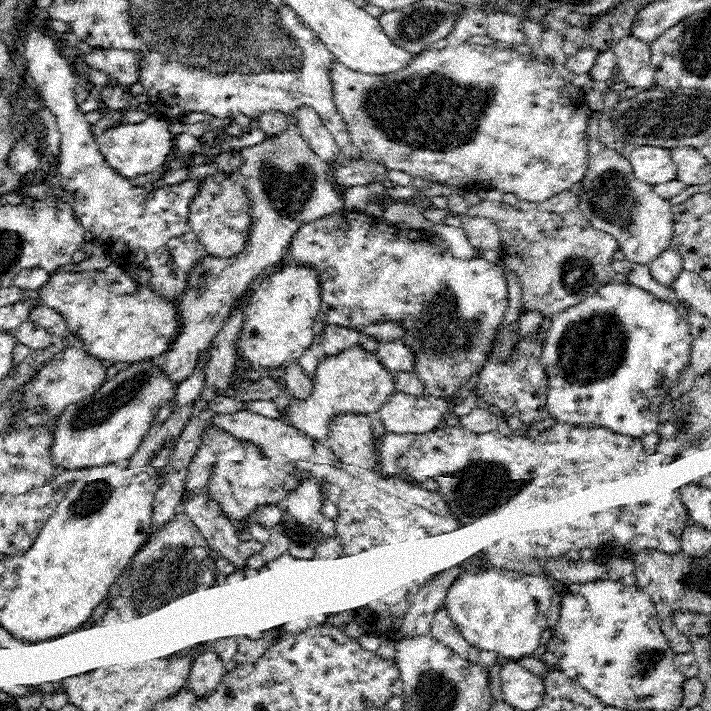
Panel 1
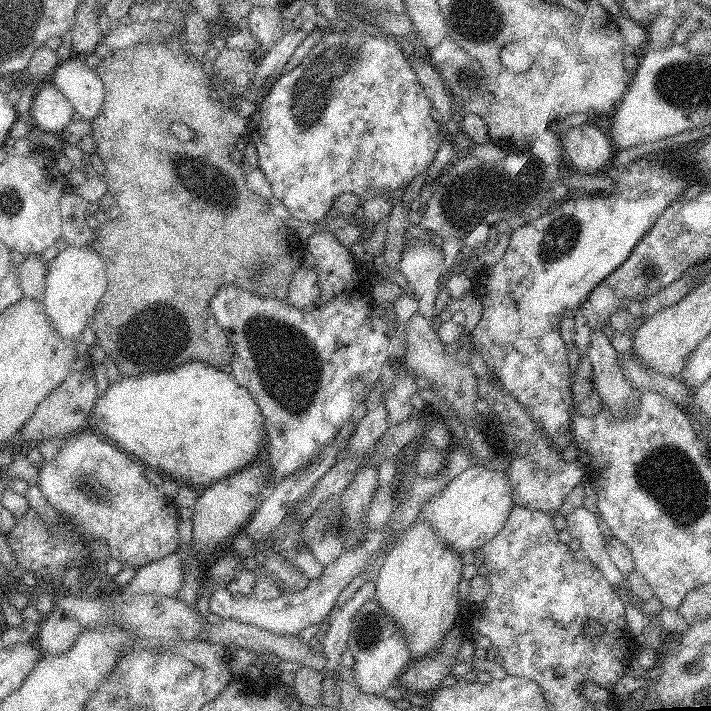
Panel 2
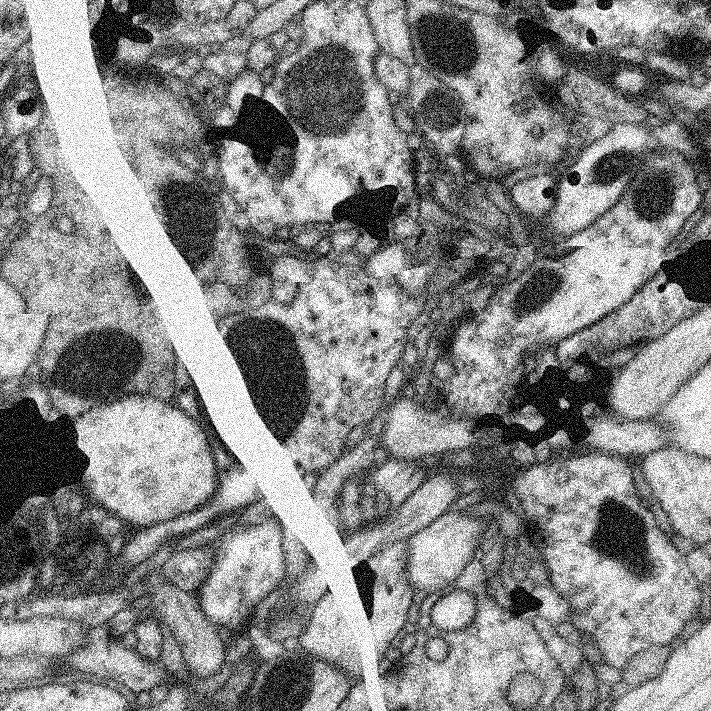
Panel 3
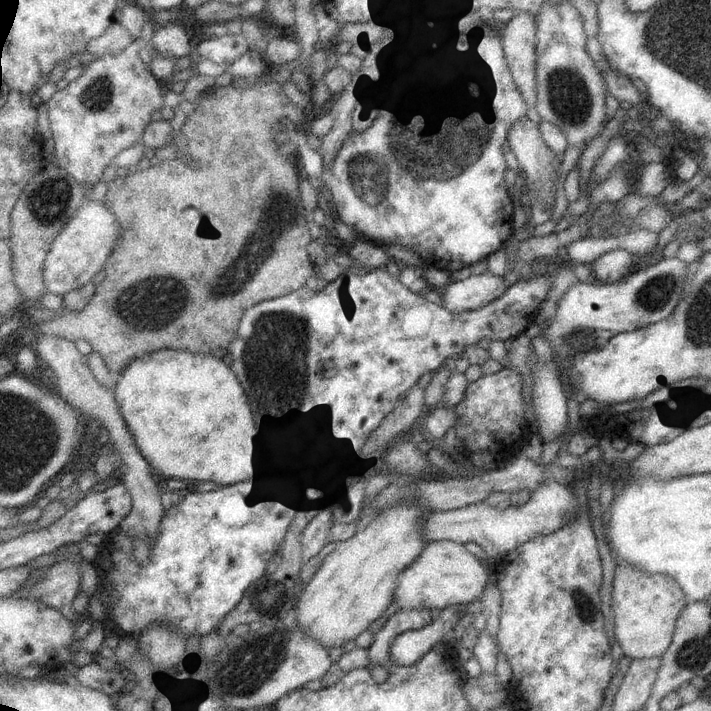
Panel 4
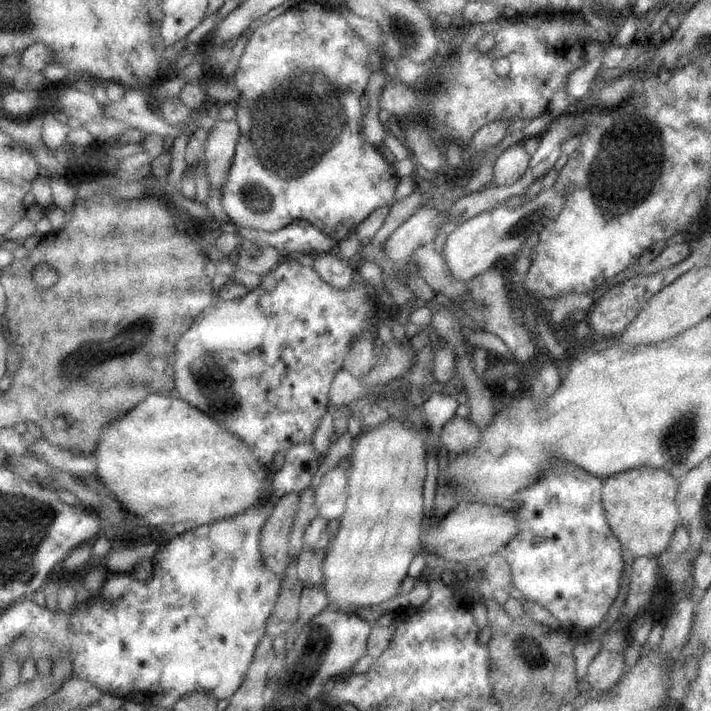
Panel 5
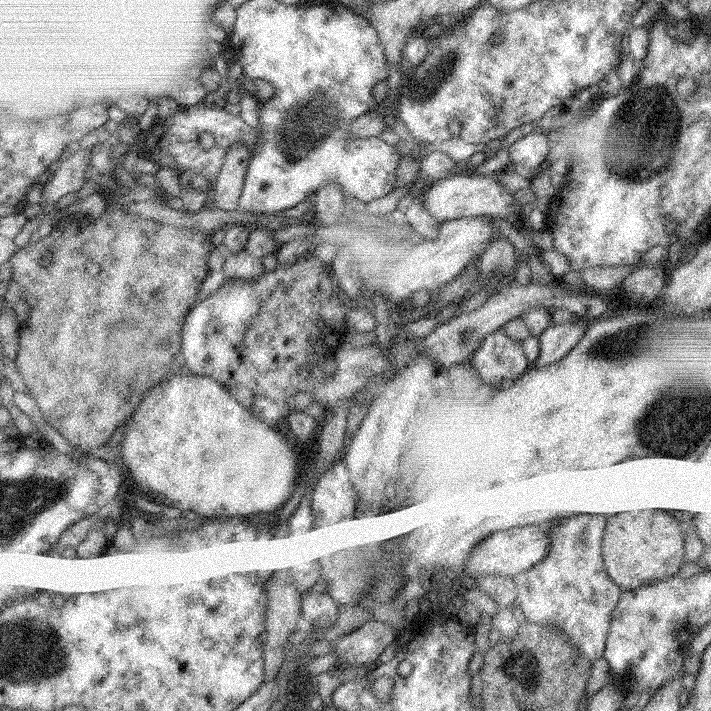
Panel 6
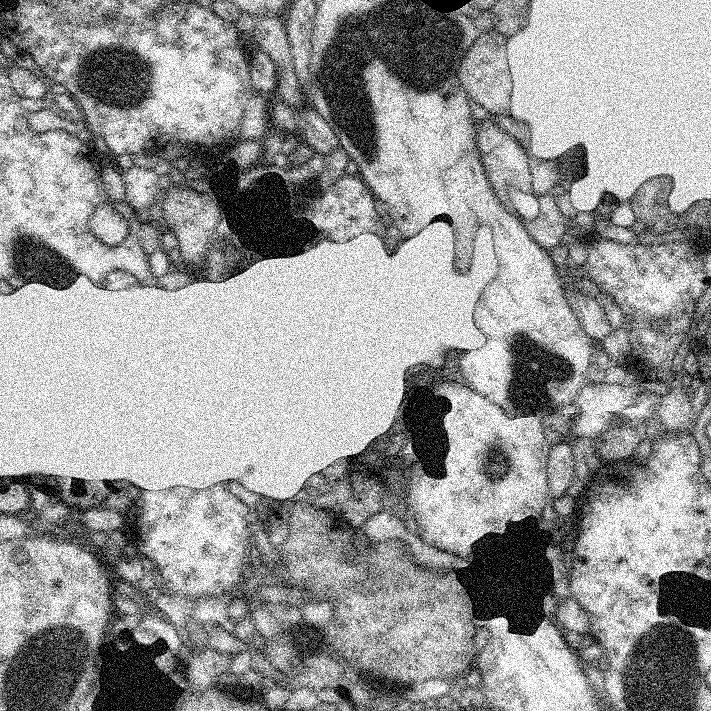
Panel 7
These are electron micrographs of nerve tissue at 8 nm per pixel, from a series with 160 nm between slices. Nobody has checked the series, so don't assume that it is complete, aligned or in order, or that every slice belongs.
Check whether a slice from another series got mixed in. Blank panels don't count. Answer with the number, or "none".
1

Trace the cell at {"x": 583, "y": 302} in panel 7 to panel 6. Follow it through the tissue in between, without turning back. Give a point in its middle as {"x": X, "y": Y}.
{"x": 361, "y": 648}

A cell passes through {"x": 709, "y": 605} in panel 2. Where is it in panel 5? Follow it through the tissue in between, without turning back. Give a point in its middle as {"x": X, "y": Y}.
{"x": 606, "y": 668}

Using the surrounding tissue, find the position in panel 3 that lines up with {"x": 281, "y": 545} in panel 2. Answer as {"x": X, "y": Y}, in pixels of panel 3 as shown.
{"x": 200, "y": 601}

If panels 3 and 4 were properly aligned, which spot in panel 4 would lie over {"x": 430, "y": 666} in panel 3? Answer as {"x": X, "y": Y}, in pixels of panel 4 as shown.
{"x": 367, "y": 691}

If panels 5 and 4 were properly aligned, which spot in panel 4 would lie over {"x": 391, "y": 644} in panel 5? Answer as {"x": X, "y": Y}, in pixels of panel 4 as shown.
{"x": 355, "y": 665}

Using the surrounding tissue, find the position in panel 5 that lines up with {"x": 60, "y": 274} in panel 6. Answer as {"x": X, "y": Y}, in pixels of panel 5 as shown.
{"x": 50, "y": 300}

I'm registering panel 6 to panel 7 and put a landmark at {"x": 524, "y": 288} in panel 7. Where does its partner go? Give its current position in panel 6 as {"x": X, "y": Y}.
{"x": 417, "y": 553}

